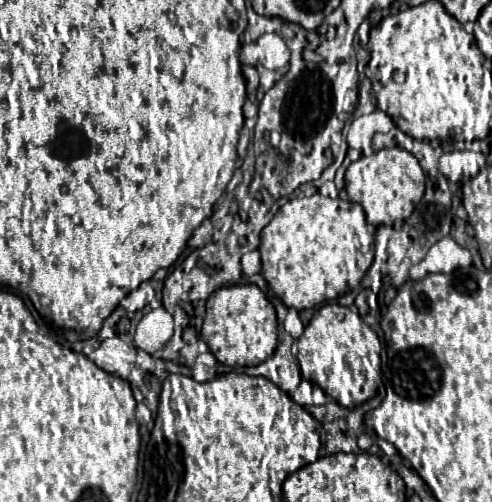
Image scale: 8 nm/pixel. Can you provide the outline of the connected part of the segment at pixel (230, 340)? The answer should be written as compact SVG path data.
M236 284L216 290L206 302L206 318L202 326L202 340L218 362L244 368L256 366L274 354L278 344L278 322L274 306L266 300L262 290L254 284Z

